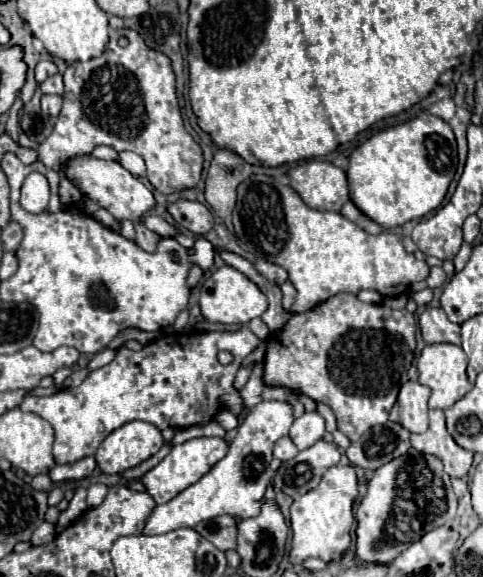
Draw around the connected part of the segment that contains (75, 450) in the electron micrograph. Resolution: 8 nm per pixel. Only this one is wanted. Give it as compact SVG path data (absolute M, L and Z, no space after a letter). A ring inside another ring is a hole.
M241 328L237 332L203 332L199 336L195 334L173 334L171 336L163 336L151 344L147 344L143 350L133 352L125 346L117 348L117 356L113 358L113 362L109 362L107 366L93 370L77 388L63 388L51 396L25 396L23 402L19 404L19 408L23 412L33 412L39 414L41 418L45 418L53 430L55 430L55 444L53 444L53 456L57 464L71 464L77 462L85 456L93 456L95 450L99 448L99 444L119 426L133 422L133 420L143 420L149 422L153 426L157 426L159 430L171 428L171 418L173 418L173 426L175 428L189 428L189 426L205 426L211 420L217 418L217 414L221 410L229 410L235 416L239 416L245 408L243 398L239 394L237 388L233 388L235 382L235 374L243 362L243 358L253 352L259 344L259 338L249 330L249 328ZM219 350L227 350L233 354L233 362L229 366L223 366L217 360L217 352Z

